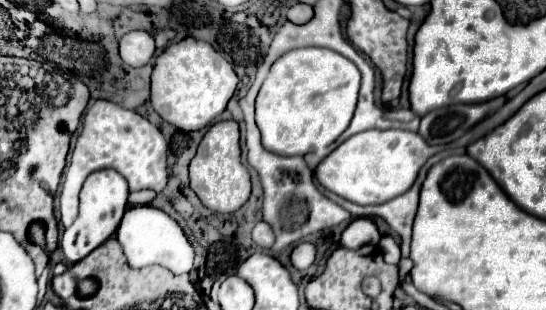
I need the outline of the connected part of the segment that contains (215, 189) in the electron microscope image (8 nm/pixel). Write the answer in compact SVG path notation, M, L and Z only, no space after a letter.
M224 120L210 126L204 134L196 156L190 162L190 188L212 212L232 214L250 196L250 174L240 162L240 128L236 120Z

